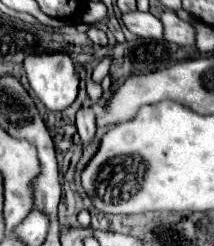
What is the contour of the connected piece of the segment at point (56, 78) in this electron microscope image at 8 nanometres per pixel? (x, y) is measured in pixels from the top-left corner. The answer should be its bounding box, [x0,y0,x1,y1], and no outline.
[24,53,78,111]

